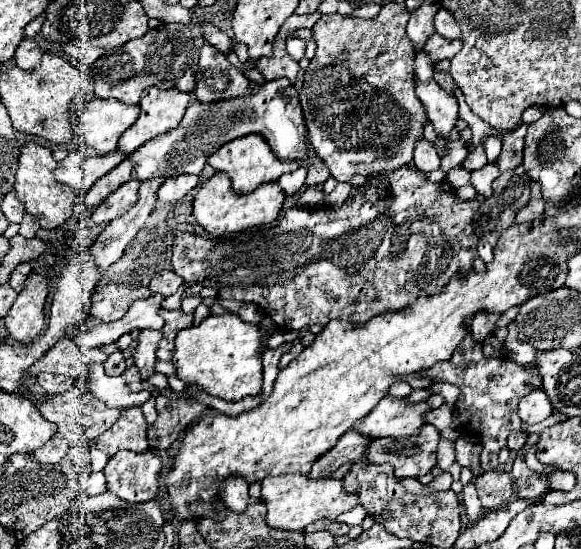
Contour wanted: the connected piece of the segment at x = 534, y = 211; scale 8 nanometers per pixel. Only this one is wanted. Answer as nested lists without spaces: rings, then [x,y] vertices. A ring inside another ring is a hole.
[[[532,180],[532,186],[530,186],[530,202],[528,202],[530,208],[526,208],[524,212],[520,212],[516,216],[518,222],[526,222],[526,220],[532,220],[532,218],[538,218],[542,212],[544,212],[544,206],[546,202],[542,200],[542,190],[540,190],[540,184]]]

